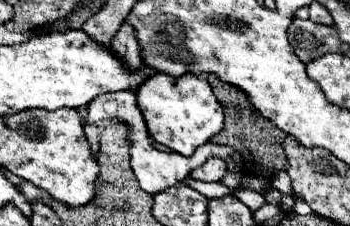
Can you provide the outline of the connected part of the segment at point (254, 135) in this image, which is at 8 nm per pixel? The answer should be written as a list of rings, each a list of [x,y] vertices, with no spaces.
[[[207,75],[207,81],[209,81],[215,97],[223,105],[223,113],[225,113],[225,127],[211,139],[211,143],[227,145],[227,147],[235,149],[241,155],[243,175],[253,175],[253,177],[259,177],[259,179],[271,183],[279,171],[287,169],[287,159],[283,153],[283,139],[287,135],[281,129],[273,127],[269,123],[269,119],[265,119],[263,115],[257,115],[257,111],[253,111],[253,107],[249,107],[249,99],[245,99],[243,91],[237,91],[237,87],[229,87],[229,85],[221,83],[215,75]]]

